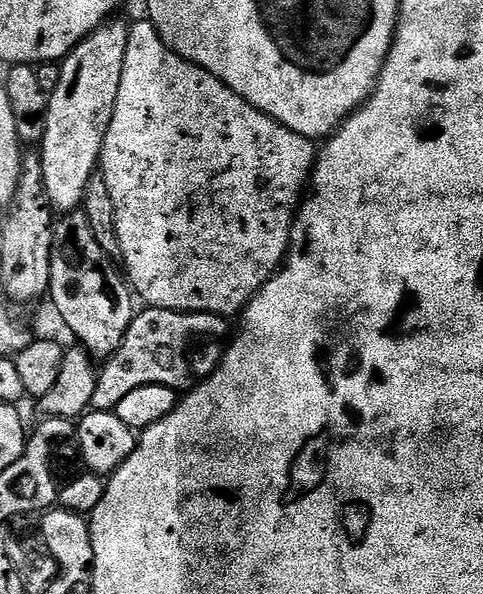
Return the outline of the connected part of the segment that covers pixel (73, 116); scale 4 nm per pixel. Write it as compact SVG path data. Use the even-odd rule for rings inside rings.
M113 18L77 44L60 64L58 86L48 97L44 138L38 145L48 203L57 213L75 213L84 203L90 178L97 175L106 130L114 118L114 102L118 102L128 30L127 23Z

